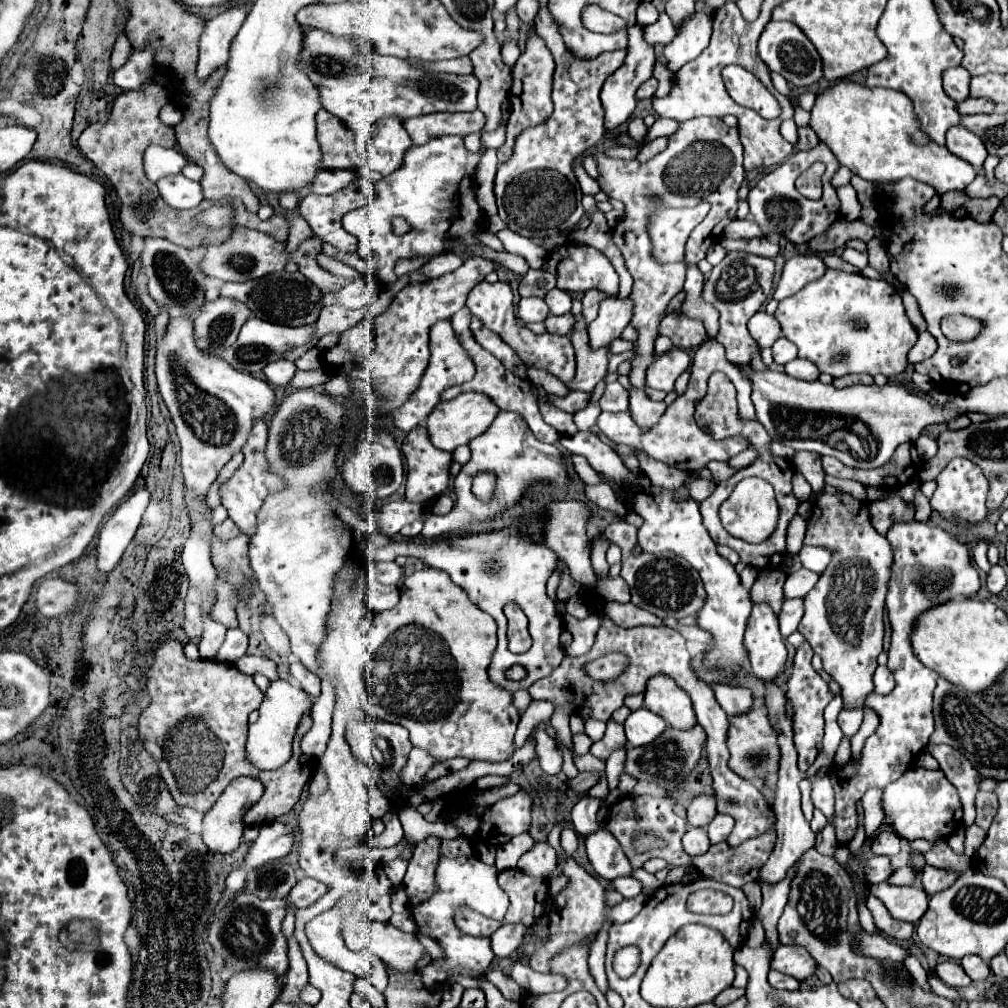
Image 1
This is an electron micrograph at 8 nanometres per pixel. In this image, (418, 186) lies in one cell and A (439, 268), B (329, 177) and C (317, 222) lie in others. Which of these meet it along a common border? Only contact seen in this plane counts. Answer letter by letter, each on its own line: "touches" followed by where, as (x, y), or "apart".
A: touches (440, 253)
B: apart
C: touches (354, 209)

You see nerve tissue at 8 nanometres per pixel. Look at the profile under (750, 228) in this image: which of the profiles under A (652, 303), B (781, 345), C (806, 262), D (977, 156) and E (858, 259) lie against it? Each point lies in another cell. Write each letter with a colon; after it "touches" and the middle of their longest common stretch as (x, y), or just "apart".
A: touches (725, 226)
B: apart
C: apart
D: apart
E: apart

